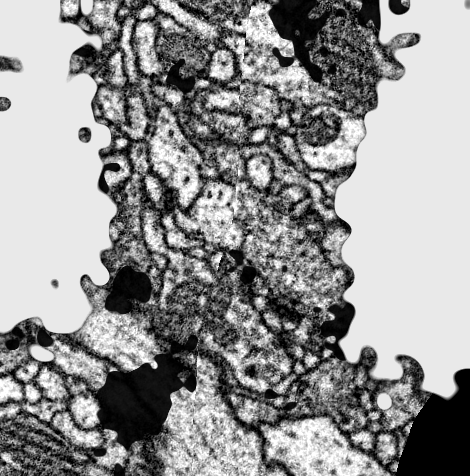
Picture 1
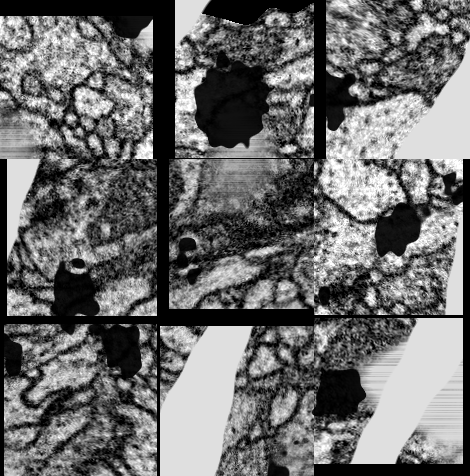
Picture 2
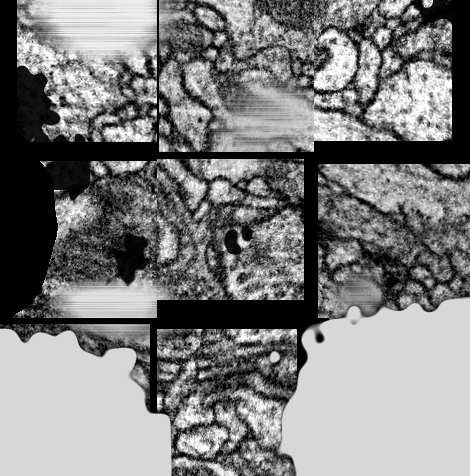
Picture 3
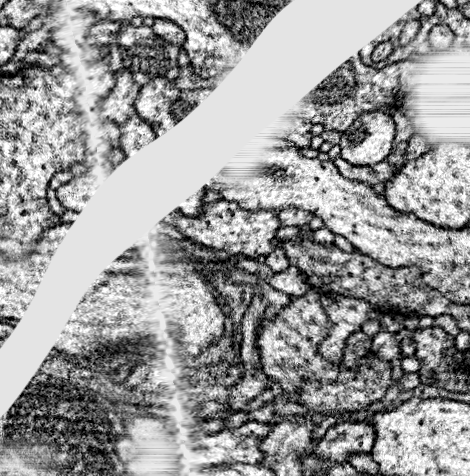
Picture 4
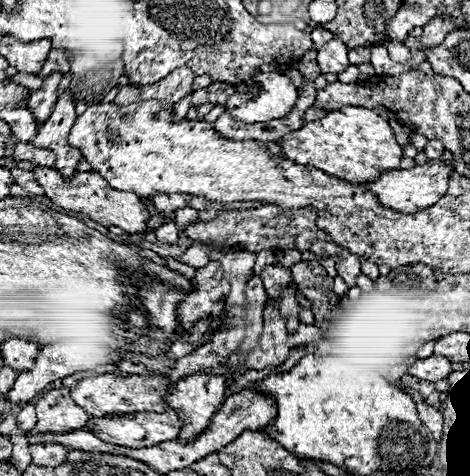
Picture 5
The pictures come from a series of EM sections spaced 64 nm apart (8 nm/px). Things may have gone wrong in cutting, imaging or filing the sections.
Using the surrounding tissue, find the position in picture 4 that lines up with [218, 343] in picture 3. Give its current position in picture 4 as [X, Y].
[260, 393]

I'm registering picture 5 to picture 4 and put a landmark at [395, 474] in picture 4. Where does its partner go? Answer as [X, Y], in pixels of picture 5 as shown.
[304, 448]

